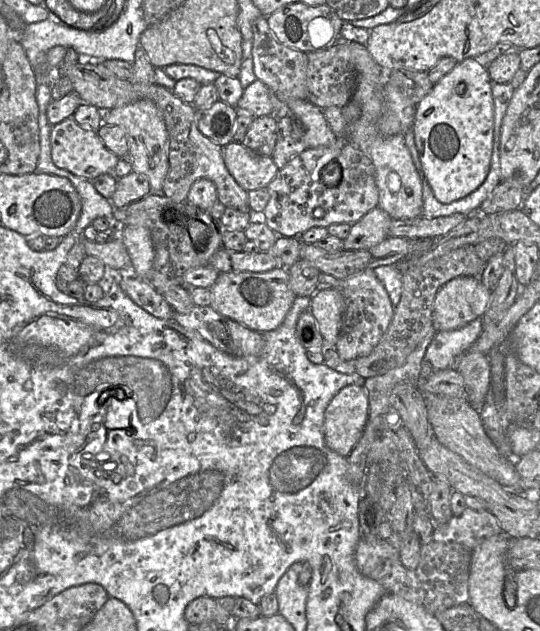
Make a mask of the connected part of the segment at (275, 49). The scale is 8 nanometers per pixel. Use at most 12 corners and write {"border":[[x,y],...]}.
{"border":[[255,19],[256,78],[285,104],[307,100],[307,53]]}

